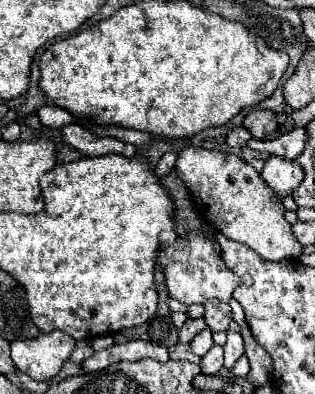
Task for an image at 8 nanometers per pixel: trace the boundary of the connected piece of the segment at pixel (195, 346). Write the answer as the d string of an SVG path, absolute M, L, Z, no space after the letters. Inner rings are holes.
M206 327L202 333L198 333L198 335L194 337L194 341L190 343L190 351L192 351L194 355L198 355L198 357L204 357L204 353L206 353L212 345L214 345L214 341L212 341L212 331Z

